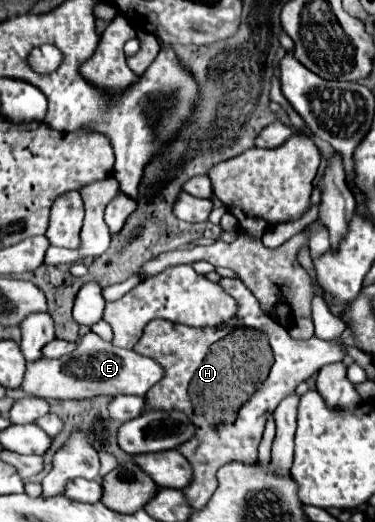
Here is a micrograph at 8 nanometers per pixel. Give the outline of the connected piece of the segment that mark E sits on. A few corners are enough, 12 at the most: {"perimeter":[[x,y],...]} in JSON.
{"perimeter":[[81,336],[73,354],[27,362],[25,394],[145,396],[163,368]]}

